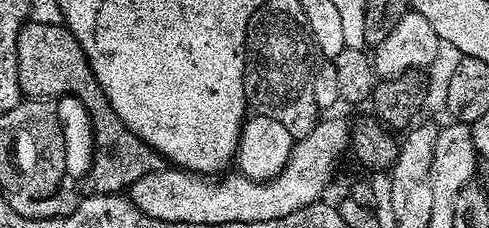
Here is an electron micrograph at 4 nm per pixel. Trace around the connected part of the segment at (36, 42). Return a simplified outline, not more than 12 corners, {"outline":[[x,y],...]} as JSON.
{"outline":[[64,24],[18,34],[28,98],[73,96],[92,119],[84,176],[93,196],[123,193],[166,161],[114,114]]}

